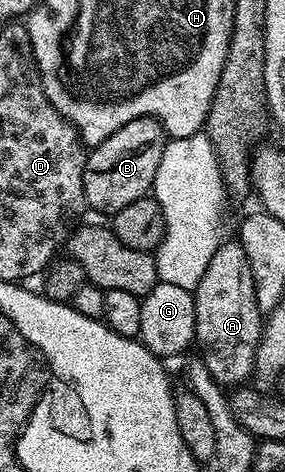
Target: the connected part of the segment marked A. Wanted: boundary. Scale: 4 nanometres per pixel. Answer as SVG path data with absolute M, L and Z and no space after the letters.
M227 241L211 259L207 271L193 292L196 305L195 343L203 351L201 358L207 365L211 377L223 389L233 389L242 386L250 373L256 368L257 347L263 330L263 313L258 309L255 297L254 277L251 275L250 262L247 261L246 251L240 242Z

